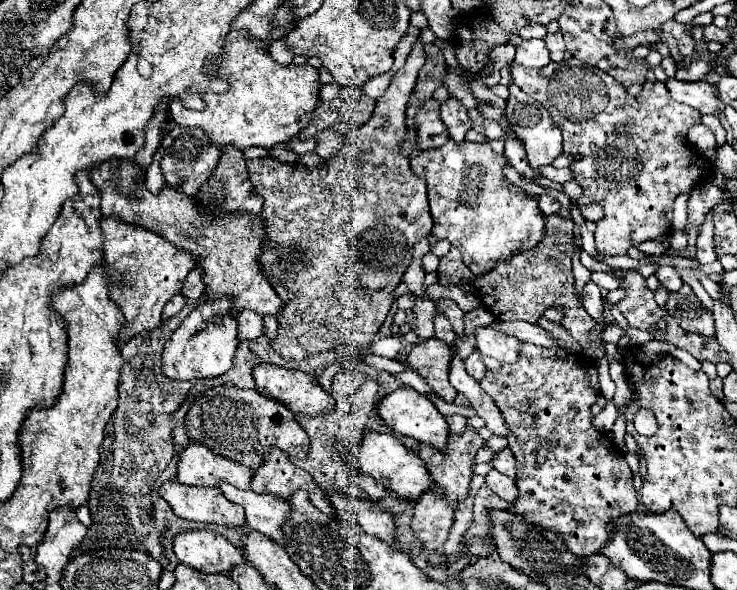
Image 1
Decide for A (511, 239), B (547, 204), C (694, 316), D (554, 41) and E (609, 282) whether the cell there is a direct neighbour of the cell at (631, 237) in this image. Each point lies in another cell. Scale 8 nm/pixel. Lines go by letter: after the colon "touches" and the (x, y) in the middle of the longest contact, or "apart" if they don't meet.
A: apart
B: apart
C: apart
D: touches (558, 61)
E: apart

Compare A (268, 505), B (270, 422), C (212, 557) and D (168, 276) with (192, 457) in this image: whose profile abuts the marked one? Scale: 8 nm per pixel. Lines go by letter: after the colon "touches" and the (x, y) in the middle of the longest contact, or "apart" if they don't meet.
A: touches (233, 485)
B: touches (221, 455)
C: apart
D: apart

